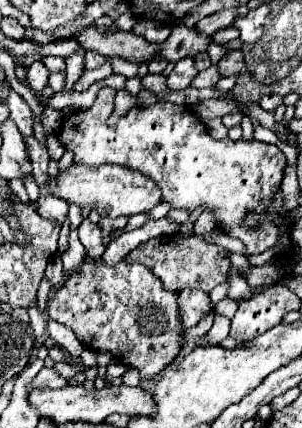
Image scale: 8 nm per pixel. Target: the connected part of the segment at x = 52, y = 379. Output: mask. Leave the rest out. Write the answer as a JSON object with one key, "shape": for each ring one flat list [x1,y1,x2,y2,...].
{"shape":[[43,368,29,384,27,384,27,392,31,394,33,390,41,390,41,388,63,388,67,386,69,380,59,376,53,368]]}

